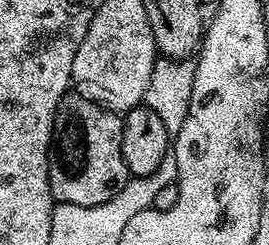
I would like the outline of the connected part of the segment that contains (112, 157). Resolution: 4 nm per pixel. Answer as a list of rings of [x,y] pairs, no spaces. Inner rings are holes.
[[[80,95],[66,96],[55,114],[55,149],[49,154],[49,186],[54,202],[95,207],[111,200],[130,181],[123,163],[122,118],[113,110]]]

